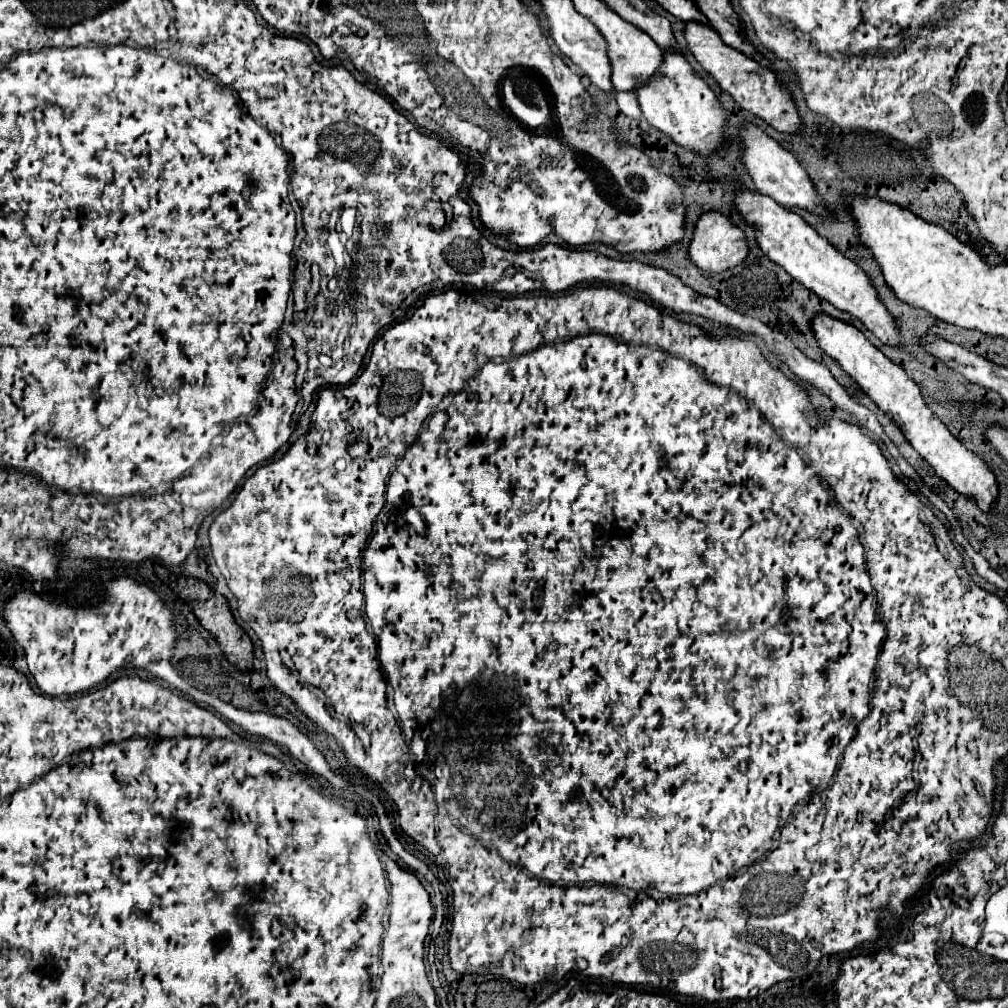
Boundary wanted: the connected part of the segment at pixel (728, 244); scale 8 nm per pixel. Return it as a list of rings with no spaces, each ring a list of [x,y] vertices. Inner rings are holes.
[[[707,211],[707,213],[699,215],[695,229],[693,229],[693,239],[687,249],[687,257],[693,265],[697,265],[701,271],[707,271],[707,273],[721,273],[725,269],[731,269],[737,263],[741,263],[745,259],[745,255],[747,255],[745,233],[739,227],[735,227],[719,211]]]

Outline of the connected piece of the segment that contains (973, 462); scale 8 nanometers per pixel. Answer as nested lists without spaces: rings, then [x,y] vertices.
[[[817,313],[811,319],[811,331],[813,331],[813,337],[815,337],[817,345],[821,347],[821,351],[827,357],[835,359],[841,365],[841,369],[875,401],[875,405],[895,421],[895,425],[903,431],[905,439],[935,469],[935,473],[941,479],[945,479],[961,495],[973,497],[983,511],[989,511],[989,507],[997,499],[995,475],[991,473],[991,469],[987,467],[987,463],[981,457],[977,457],[975,453],[967,451],[961,445],[961,441],[957,441],[949,433],[945,423],[931,413],[931,409],[925,405],[925,401],[923,401],[923,397],[919,393],[917,383],[911,381],[907,377],[907,373],[899,365],[889,361],[865,337],[865,333],[859,331],[851,323],[835,319],[835,317],[827,315],[827,313]]]

